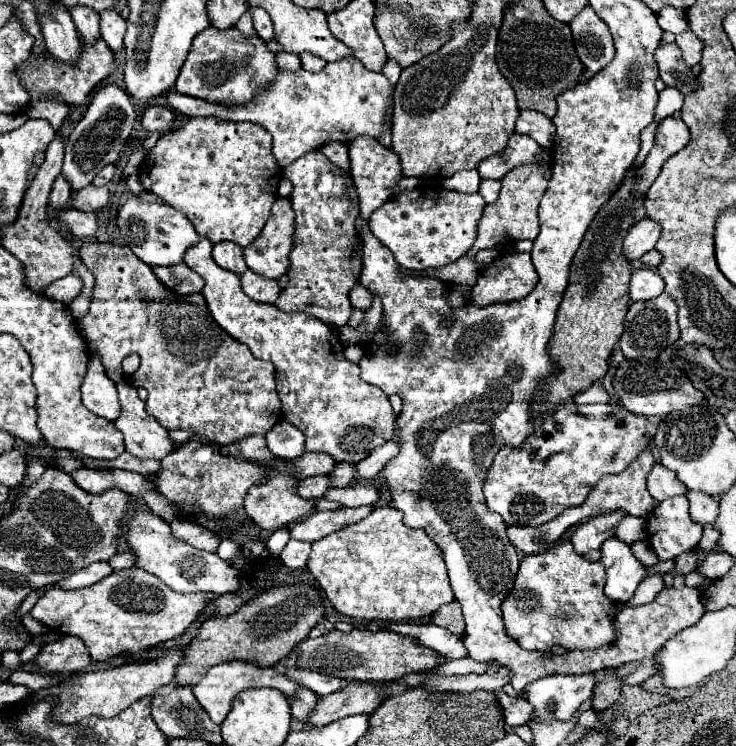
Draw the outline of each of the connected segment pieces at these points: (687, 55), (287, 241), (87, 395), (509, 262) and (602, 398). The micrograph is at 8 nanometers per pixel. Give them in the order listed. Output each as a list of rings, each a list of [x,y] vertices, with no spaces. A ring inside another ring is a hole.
[[[688,28],[682,34],[676,34],[676,44],[682,50],[682,60],[686,62],[686,66],[696,66],[700,62],[702,56],[702,42],[698,40],[698,36]]]
[[[276,198],[272,214],[262,228],[260,236],[244,248],[244,260],[250,270],[268,276],[280,278],[290,268],[290,252],[294,238],[294,210],[290,202]]]
[[[88,370],[82,382],[82,404],[106,420],[116,420],[120,414],[120,404],[116,396],[114,382],[102,370]]]
[[[514,252],[514,254],[500,254],[492,264],[484,266],[478,274],[478,282],[472,290],[472,304],[484,308],[484,306],[490,306],[490,304],[510,304],[510,302],[518,302],[522,298],[526,298],[534,286],[538,282],[538,272],[532,264],[532,258],[528,252],[520,254],[520,252]]]
[[[594,384],[594,386],[588,388],[586,392],[578,394],[578,396],[574,398],[574,402],[576,402],[576,404],[598,404],[598,402],[610,402],[610,396],[608,396],[608,392],[606,392],[602,386]]]

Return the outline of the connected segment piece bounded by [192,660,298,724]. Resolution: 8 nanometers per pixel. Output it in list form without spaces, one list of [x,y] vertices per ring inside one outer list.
[[[234,660],[234,662],[224,662],[218,666],[212,666],[208,670],[208,674],[196,684],[192,686],[192,692],[196,696],[196,700],[200,702],[200,706],[208,712],[208,716],[216,722],[222,724],[222,720],[226,718],[232,698],[246,688],[260,688],[260,686],[270,686],[276,688],[280,692],[284,692],[286,696],[292,696],[298,690],[298,684],[294,684],[292,680],[288,680],[284,674],[280,674],[276,668],[262,668],[256,666],[256,662],[244,662],[244,660]]]

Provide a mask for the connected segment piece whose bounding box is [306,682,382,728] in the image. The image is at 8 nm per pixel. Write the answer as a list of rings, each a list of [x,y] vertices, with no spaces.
[[[352,682],[340,692],[332,692],[318,700],[312,714],[308,714],[308,728],[324,728],[334,720],[352,714],[370,714],[380,706],[382,692],[372,682]]]

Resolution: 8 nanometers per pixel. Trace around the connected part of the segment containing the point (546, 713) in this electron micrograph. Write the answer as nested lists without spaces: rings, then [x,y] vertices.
[[[592,674],[546,676],[532,682],[532,686],[524,690],[524,698],[534,708],[532,720],[550,722],[556,718],[566,722],[568,718],[574,716],[580,704],[592,698],[594,684],[596,680]]]

